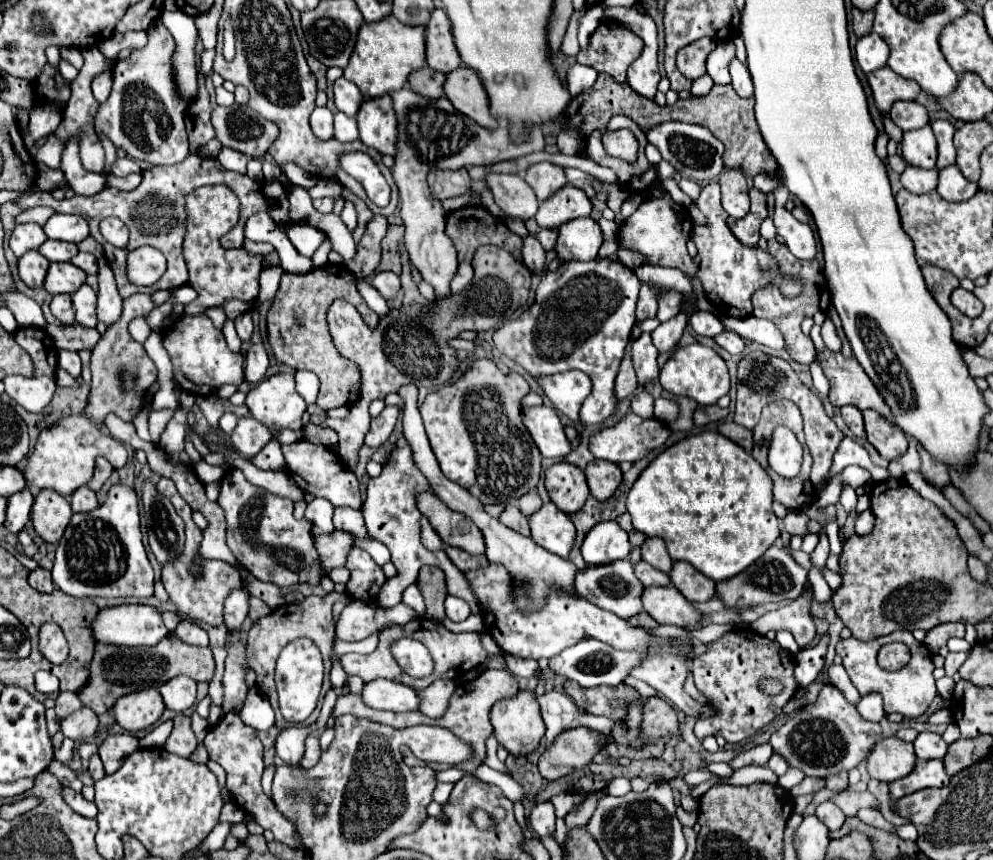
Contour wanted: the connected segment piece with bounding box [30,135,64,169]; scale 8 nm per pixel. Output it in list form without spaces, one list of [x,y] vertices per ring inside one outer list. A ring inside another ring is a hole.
[[[54,135],[48,137],[48,143],[42,145],[42,147],[36,147],[36,144],[30,149],[32,155],[36,161],[52,167],[52,169],[60,169],[60,163],[62,163],[62,143],[58,143],[58,139]]]

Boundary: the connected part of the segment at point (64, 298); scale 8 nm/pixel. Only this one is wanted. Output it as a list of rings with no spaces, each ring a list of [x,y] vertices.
[[[64,293],[54,295],[54,299],[52,299],[52,303],[50,303],[50,309],[52,309],[54,317],[60,319],[64,325],[74,323],[74,309],[72,309],[72,299],[70,299],[70,295],[64,295]]]

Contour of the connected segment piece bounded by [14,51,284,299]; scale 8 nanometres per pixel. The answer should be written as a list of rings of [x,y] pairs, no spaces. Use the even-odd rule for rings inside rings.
[[[202,51],[200,55],[200,93],[194,99],[194,103],[190,103],[190,107],[186,109],[186,131],[188,131],[188,139],[190,139],[190,149],[192,155],[188,159],[184,159],[178,165],[170,165],[170,167],[150,167],[142,173],[142,183],[134,189],[134,191],[120,191],[114,187],[104,187],[100,193],[92,195],[92,197],[80,197],[76,195],[74,199],[62,199],[56,201],[52,197],[52,193],[46,191],[32,191],[26,193],[22,197],[18,197],[14,203],[22,209],[30,209],[30,207],[38,207],[38,205],[48,205],[52,207],[56,213],[72,213],[72,215],[80,215],[88,221],[90,225],[90,233],[100,231],[100,221],[106,217],[118,217],[120,221],[126,223],[126,227],[130,229],[130,243],[126,245],[126,249],[122,247],[114,247],[110,243],[104,243],[104,255],[116,275],[116,283],[118,283],[118,291],[120,295],[126,299],[134,293],[154,293],[158,289],[176,289],[188,283],[188,269],[186,269],[186,261],[182,257],[182,237],[184,237],[184,219],[186,219],[186,209],[184,209],[184,197],[202,187],[202,185],[226,185],[232,187],[234,193],[238,195],[240,201],[240,221],[234,229],[230,229],[226,235],[220,237],[220,245],[224,249],[234,249],[240,247],[244,241],[244,221],[248,215],[252,215],[254,211],[266,211],[270,205],[278,205],[282,207],[282,197],[278,197],[280,193],[284,193],[282,183],[270,183],[270,181],[252,181],[246,175],[238,175],[232,171],[226,171],[218,159],[210,159],[210,157],[202,157],[198,155],[198,149],[208,143],[214,137],[214,127],[210,123],[210,101],[208,101],[208,93],[204,89],[204,79],[212,73],[212,63],[214,63],[214,51]],[[268,195],[268,199],[264,197]],[[140,223],[170,223],[168,231],[162,233],[142,233],[140,231]],[[142,245],[150,245],[156,247],[158,251],[162,251],[162,255],[168,261],[168,269],[162,275],[162,279],[158,279],[158,283],[154,283],[154,287],[134,287],[128,279],[126,279],[126,251],[134,251]],[[114,261],[114,263],[112,263]]]

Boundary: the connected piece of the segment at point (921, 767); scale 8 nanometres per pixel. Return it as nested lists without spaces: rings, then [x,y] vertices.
[[[930,759],[930,761],[916,761],[916,767],[910,775],[890,783],[890,799],[898,801],[904,795],[910,795],[914,791],[926,789],[926,787],[942,787],[950,781],[950,777],[944,771],[942,759]]]

